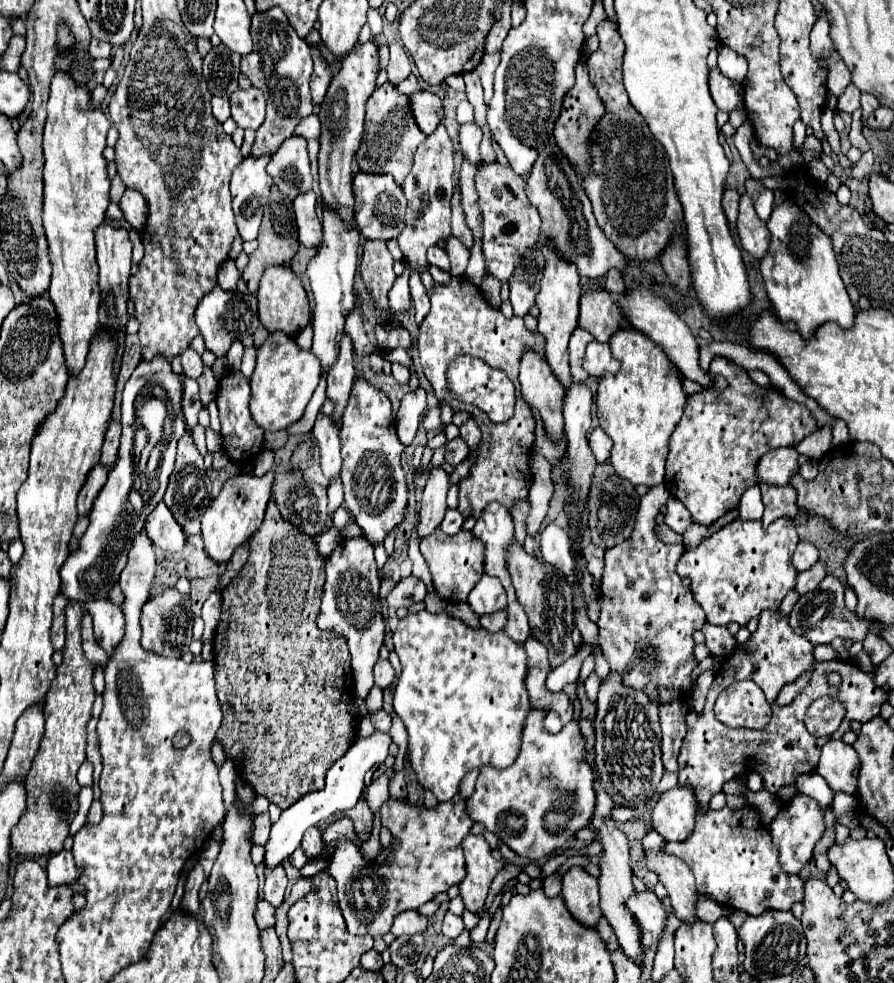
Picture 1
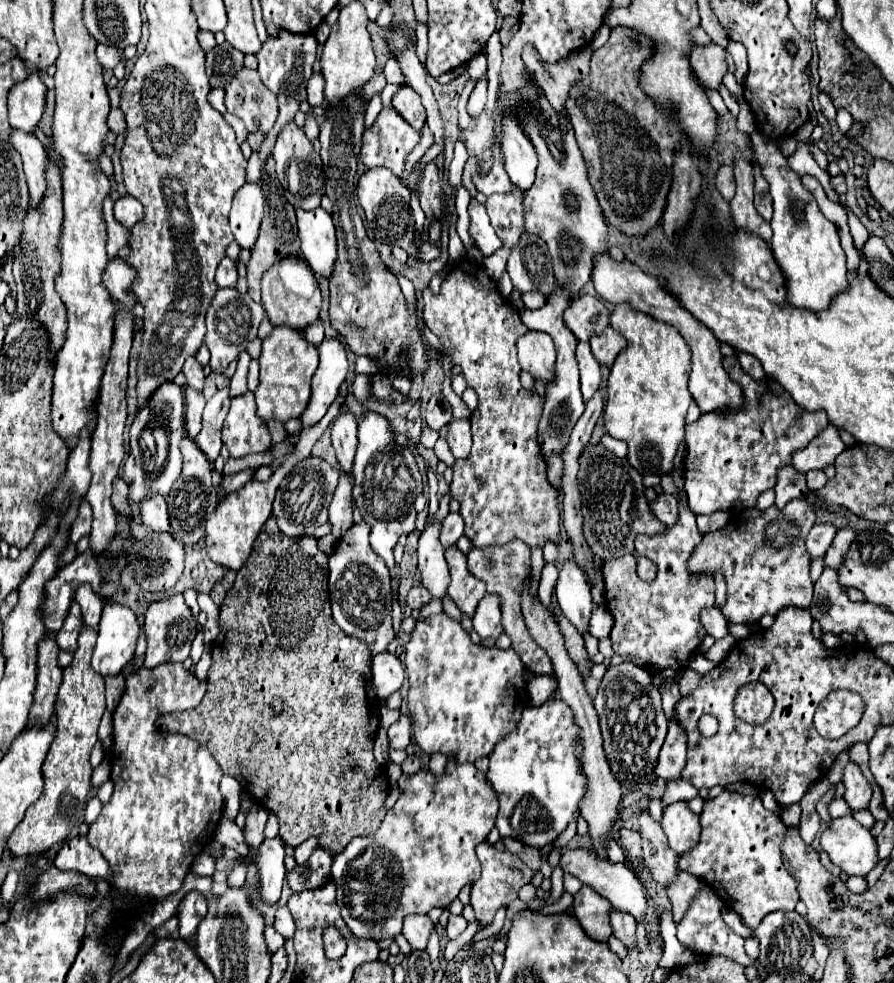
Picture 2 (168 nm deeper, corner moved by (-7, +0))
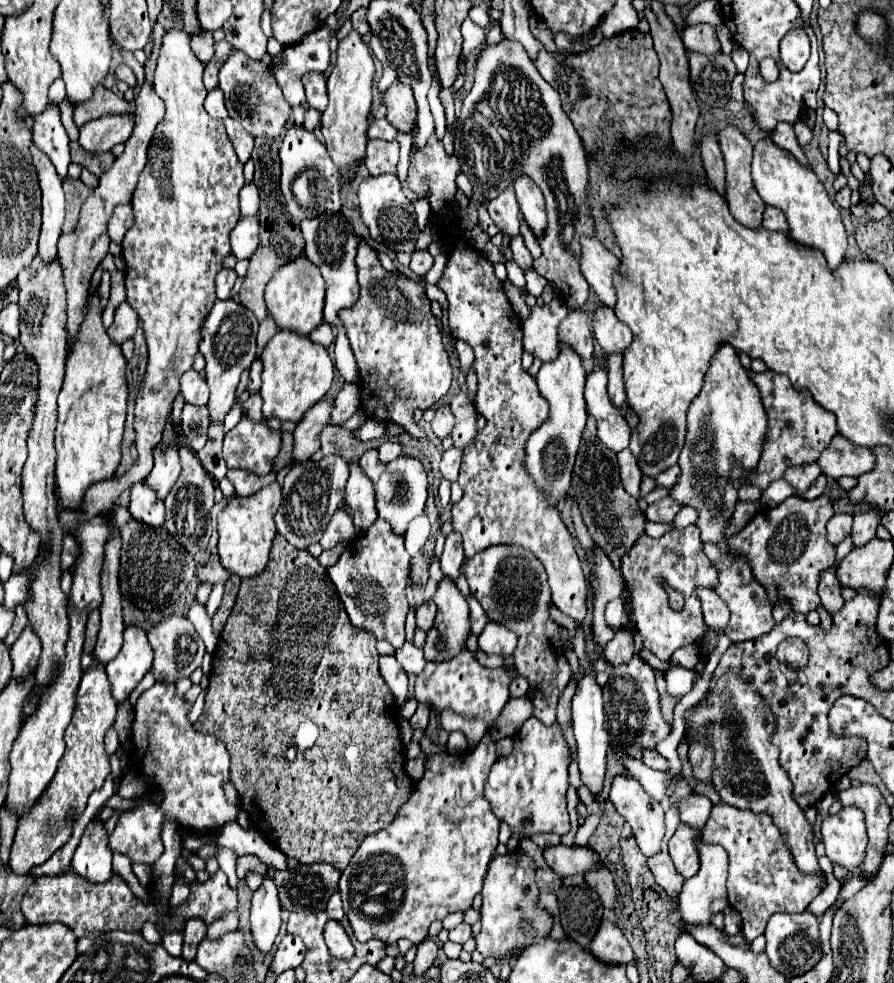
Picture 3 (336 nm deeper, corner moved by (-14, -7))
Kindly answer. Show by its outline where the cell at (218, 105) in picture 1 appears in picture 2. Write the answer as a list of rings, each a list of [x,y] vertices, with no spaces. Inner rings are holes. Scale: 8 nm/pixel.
[[[211,89],[211,93],[209,93],[209,103],[211,103],[217,111],[225,113],[225,111],[227,111],[227,107],[225,107],[225,91],[223,91],[223,89]]]

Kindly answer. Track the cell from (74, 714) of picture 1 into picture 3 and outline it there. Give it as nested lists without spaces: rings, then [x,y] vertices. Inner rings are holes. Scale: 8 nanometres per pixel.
[[[94,664],[84,672],[78,688],[78,706],[74,710],[72,722],[66,728],[66,752],[60,760],[58,772],[40,794],[40,798],[26,812],[26,818],[20,816],[16,838],[10,852],[10,870],[14,874],[30,874],[34,866],[44,864],[58,848],[62,848],[70,834],[76,818],[84,812],[88,796],[94,790],[100,790],[106,776],[110,774],[110,762],[104,750],[104,734],[114,724],[116,718],[116,700],[110,692],[110,682],[106,678],[104,666]]]

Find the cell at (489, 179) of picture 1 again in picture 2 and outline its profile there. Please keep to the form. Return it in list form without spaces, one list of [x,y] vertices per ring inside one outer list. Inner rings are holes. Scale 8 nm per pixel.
[[[513,185],[509,193],[493,193],[487,197],[485,207],[491,217],[491,225],[505,247],[513,249],[519,237],[525,233],[525,191]]]

